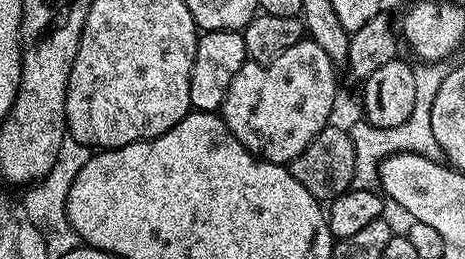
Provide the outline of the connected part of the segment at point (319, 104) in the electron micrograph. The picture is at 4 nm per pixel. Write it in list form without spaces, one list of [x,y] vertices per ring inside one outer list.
[[[304,40],[285,48],[266,64],[248,60],[233,76],[221,107],[223,123],[246,150],[264,162],[290,164],[332,121],[336,63],[321,44]]]

